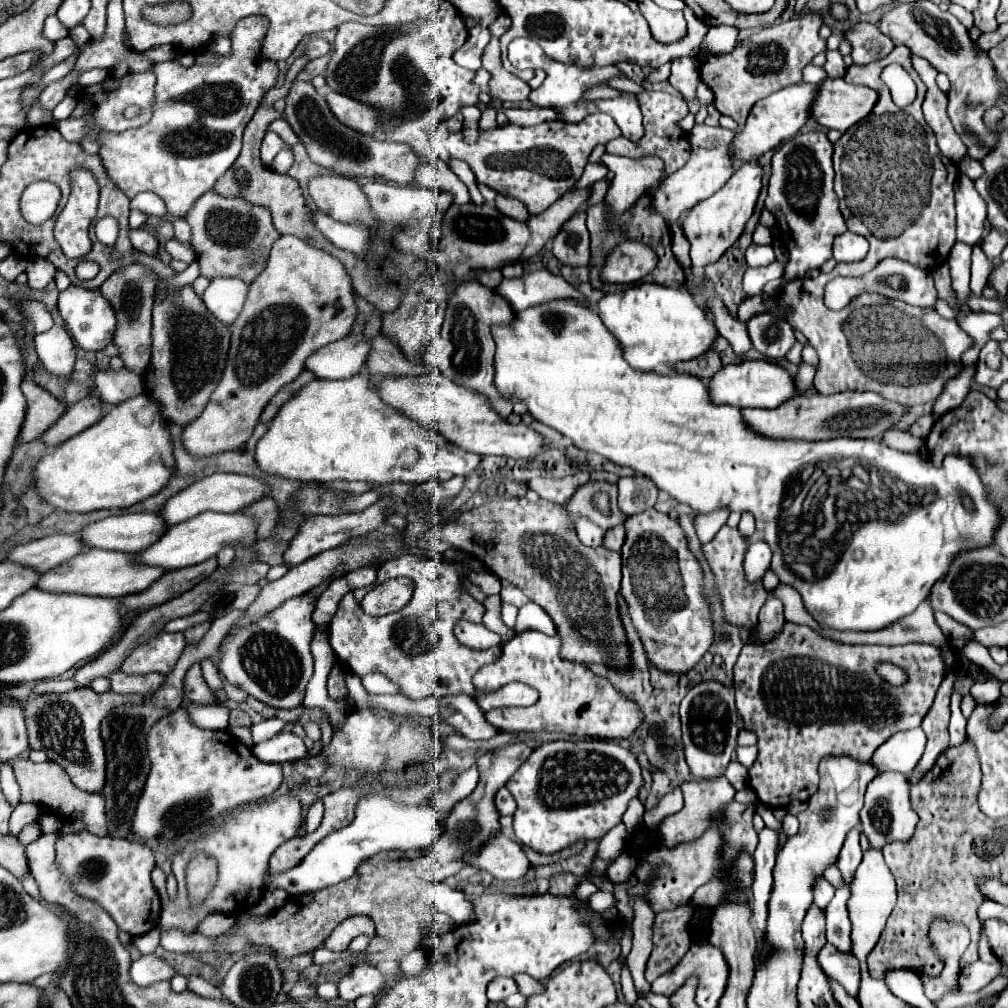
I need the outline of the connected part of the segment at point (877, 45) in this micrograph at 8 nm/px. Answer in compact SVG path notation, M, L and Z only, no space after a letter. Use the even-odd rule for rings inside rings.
M855 23L845 33L845 39L851 43L851 59L853 65L867 65L877 61L893 51L893 41L883 35L877 25L871 23Z

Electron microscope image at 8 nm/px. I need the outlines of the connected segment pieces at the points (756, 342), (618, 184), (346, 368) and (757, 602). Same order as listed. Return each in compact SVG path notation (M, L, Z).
M759 313L751 317L747 321L747 331L749 331L753 347L761 355L771 359L785 357L785 353L795 343L791 325L785 319L775 317L771 313Z
M605 153L601 161L611 171L615 171L615 177L605 195L609 209L615 213L623 213L633 207L633 203L643 197L645 189L657 185L657 181L663 179L663 161L657 157L643 157L637 161Z
M347 335L341 341L329 343L307 359L307 369L319 379L349 379L365 365L365 353L371 349L371 337Z
M727 525L721 527L721 531L715 535L715 539L711 543L701 545L701 551L703 551L705 559L709 561L709 567L715 575L719 595L723 597L721 603L723 603L725 619L731 625L737 625L737 627L743 627L743 629L753 629L753 625L757 623L757 613L767 599L767 593L765 593L761 581L757 581L757 585L745 581L745 573L743 573L745 549L747 549L747 541L739 535L737 529L731 529Z

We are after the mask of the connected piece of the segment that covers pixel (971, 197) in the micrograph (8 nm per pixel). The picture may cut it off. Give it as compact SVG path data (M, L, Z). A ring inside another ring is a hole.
M959 175L955 183L957 241L975 245L981 239L981 225L987 221L987 205L967 175Z

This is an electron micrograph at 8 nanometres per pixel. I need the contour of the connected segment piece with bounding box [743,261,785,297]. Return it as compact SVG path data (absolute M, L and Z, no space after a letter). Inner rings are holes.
M773 261L771 265L765 267L755 267L755 269L747 269L745 271L745 279L743 279L743 289L747 291L749 297L753 295L761 295L763 285L773 281L773 279L781 279L785 273L785 265L779 261Z

